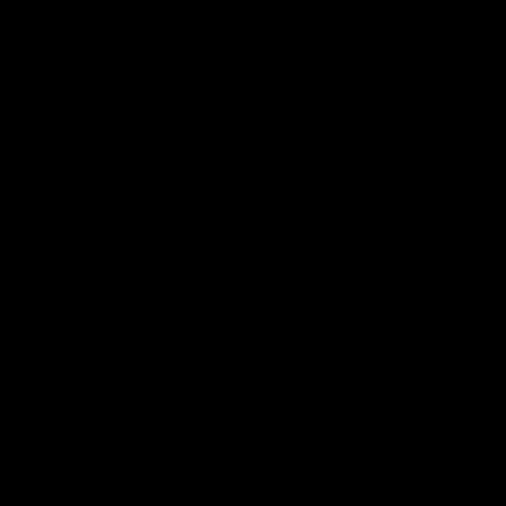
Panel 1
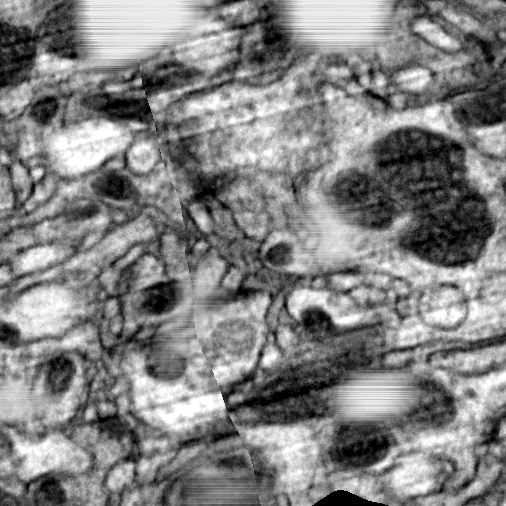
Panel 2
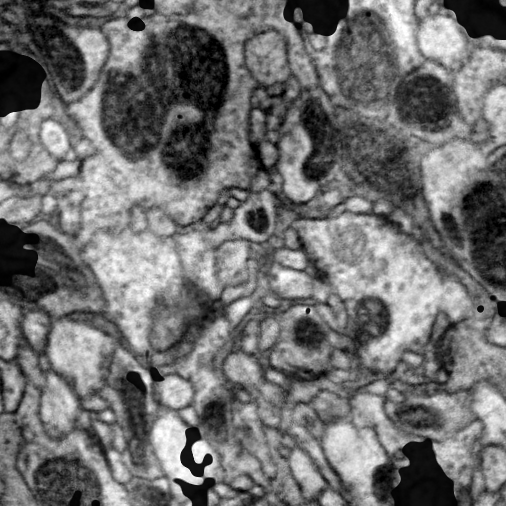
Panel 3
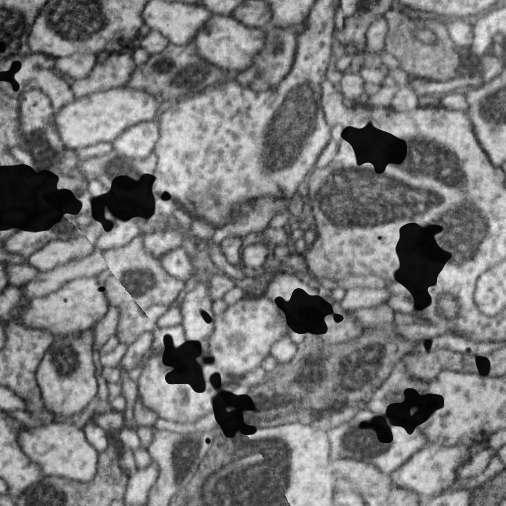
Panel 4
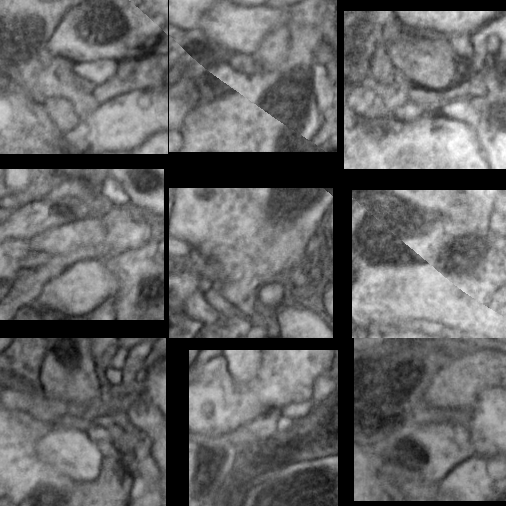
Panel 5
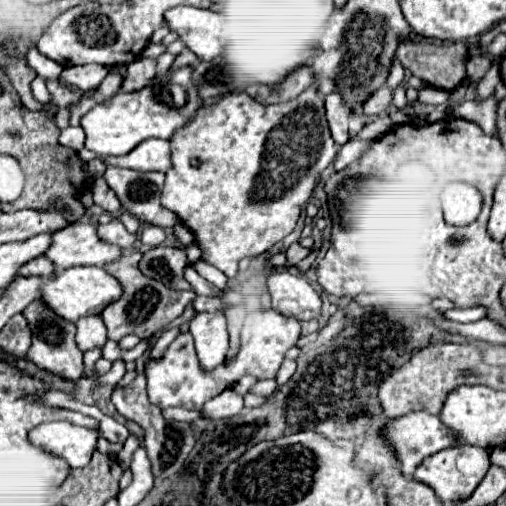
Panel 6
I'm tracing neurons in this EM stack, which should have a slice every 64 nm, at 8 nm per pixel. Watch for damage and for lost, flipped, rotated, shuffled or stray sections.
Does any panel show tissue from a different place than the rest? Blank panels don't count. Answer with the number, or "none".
none

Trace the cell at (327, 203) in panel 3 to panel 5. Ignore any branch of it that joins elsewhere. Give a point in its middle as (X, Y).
(324, 387)

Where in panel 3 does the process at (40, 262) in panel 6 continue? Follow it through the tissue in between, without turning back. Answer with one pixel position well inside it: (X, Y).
(334, 505)

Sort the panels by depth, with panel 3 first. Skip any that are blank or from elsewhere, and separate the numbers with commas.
3, 2, 4, 5, 6

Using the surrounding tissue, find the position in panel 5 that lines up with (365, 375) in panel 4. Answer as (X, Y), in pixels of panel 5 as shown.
(404, 389)

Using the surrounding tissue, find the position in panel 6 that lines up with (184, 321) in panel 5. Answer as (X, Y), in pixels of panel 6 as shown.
(175, 291)

